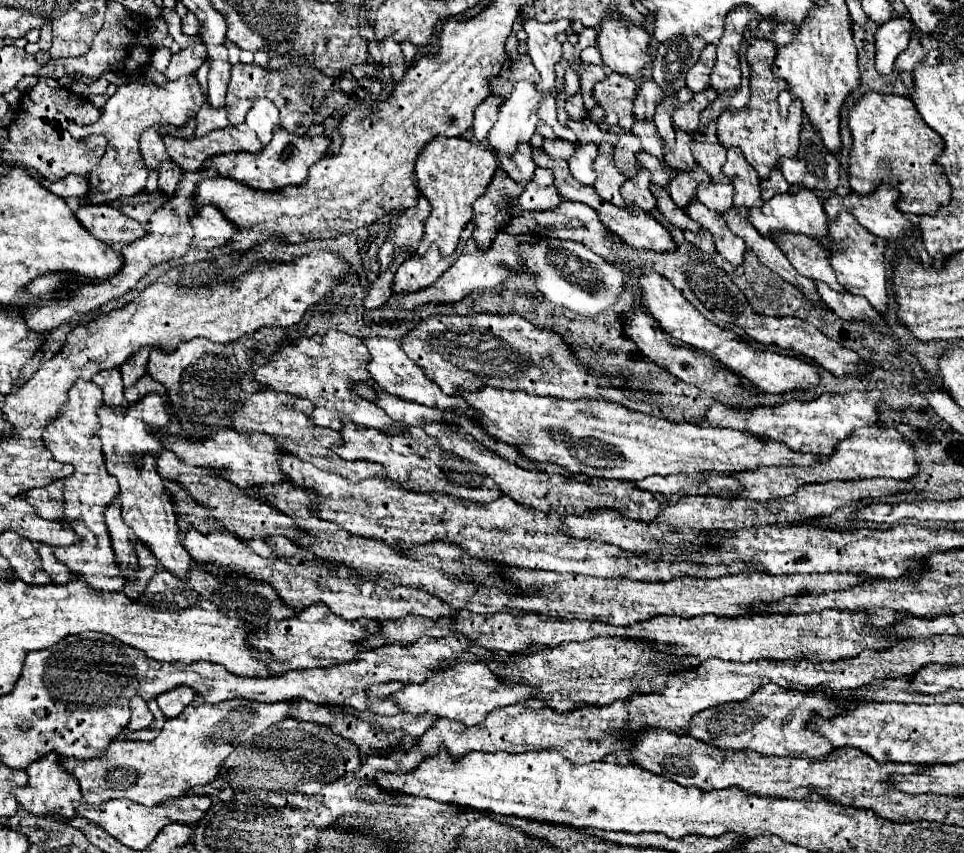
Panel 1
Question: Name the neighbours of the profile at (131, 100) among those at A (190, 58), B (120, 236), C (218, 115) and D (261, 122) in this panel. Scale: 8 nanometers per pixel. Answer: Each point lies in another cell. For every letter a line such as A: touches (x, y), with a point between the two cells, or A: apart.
A: touches (181, 77)
B: touches (95, 204)
C: touches (199, 108)
D: apart

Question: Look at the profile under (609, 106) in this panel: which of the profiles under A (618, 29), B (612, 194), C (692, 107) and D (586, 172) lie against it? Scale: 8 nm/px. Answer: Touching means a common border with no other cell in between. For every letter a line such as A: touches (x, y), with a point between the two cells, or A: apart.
A: touches (622, 74)
B: apart
C: apart
D: apart

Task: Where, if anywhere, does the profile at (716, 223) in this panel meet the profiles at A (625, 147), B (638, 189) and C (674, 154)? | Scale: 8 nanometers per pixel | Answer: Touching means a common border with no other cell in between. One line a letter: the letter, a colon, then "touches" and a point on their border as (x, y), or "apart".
A: apart
B: apart
C: apart

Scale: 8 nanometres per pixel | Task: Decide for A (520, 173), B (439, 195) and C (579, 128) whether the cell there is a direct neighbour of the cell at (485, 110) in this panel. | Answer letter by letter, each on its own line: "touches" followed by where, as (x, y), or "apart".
A: apart
B: touches (479, 141)
C: apart

